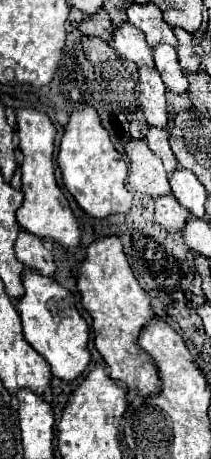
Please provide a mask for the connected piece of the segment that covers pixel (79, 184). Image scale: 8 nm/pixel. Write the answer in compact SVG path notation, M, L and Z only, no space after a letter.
M92 105L70 113L68 125L64 127L64 137L60 141L58 167L62 171L62 181L66 189L74 195L78 205L88 215L104 219L108 215L130 209L132 195L126 189L128 167L122 161L122 155L112 145L110 135Z

